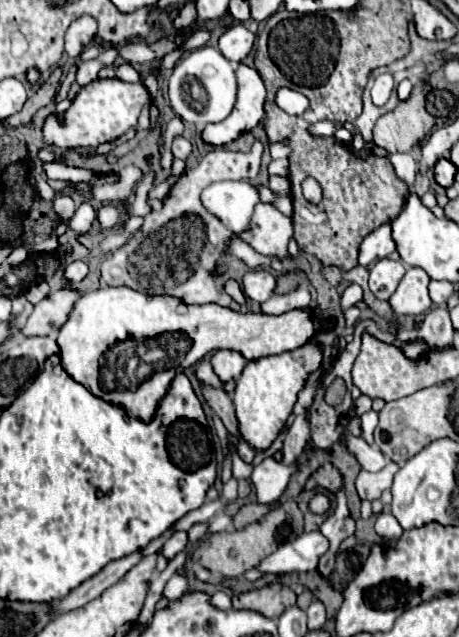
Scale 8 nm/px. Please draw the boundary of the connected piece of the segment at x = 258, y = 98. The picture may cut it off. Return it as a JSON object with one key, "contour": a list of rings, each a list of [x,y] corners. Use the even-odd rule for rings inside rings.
{"contour":[[[239,65],[237,69],[237,103],[227,119],[221,123],[205,125],[201,139],[207,145],[221,147],[235,141],[239,135],[251,131],[263,119],[263,103],[265,103],[265,85],[259,73],[253,67]]]}

